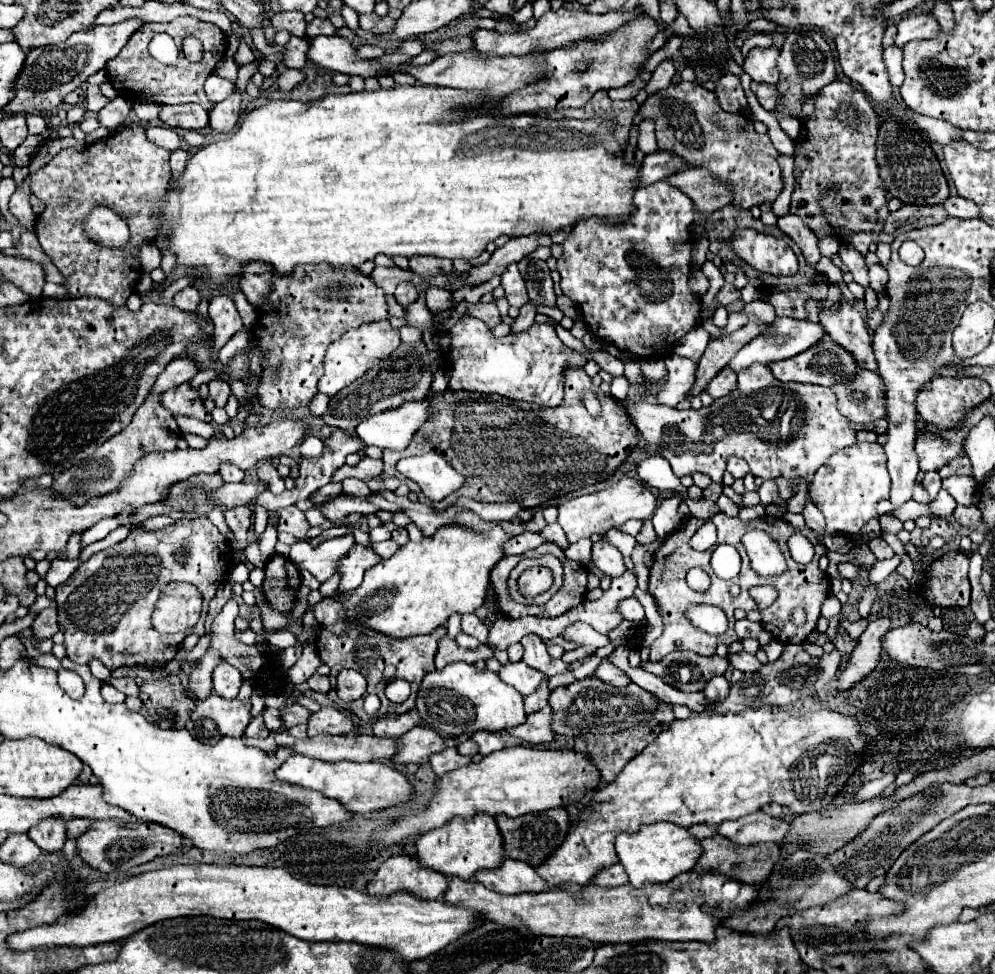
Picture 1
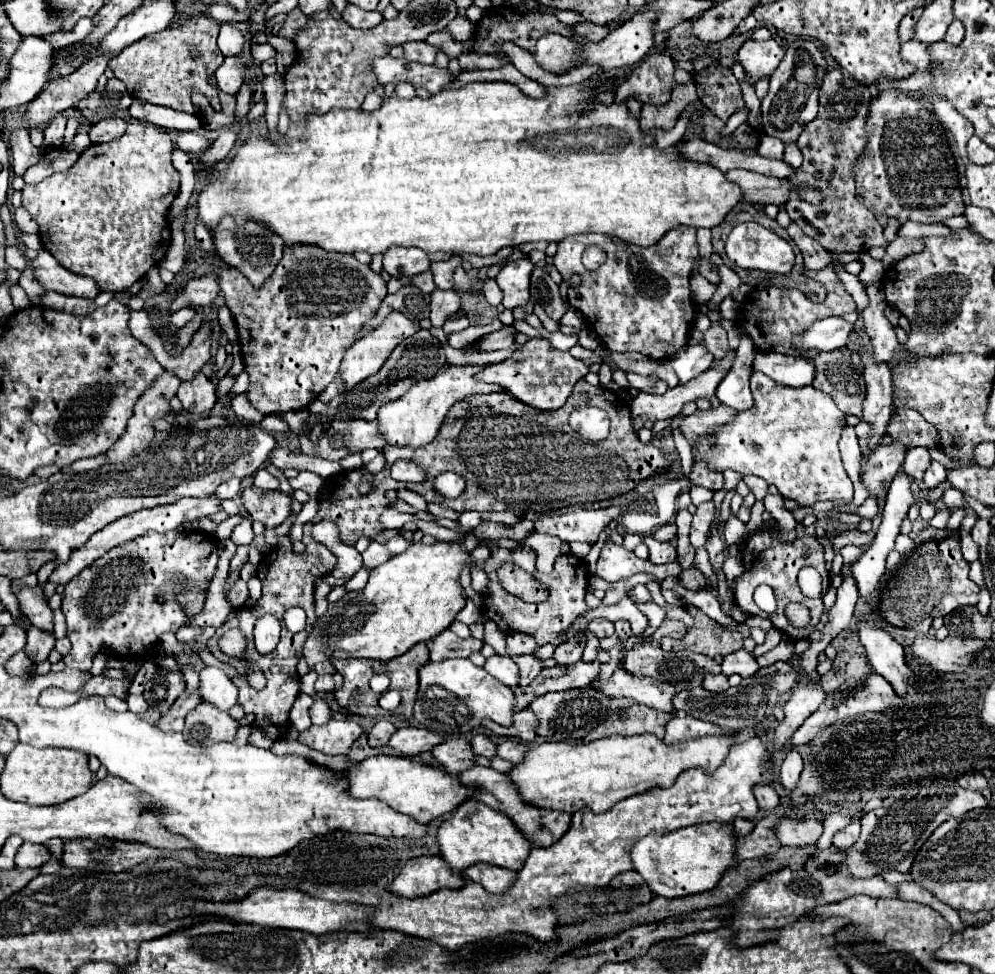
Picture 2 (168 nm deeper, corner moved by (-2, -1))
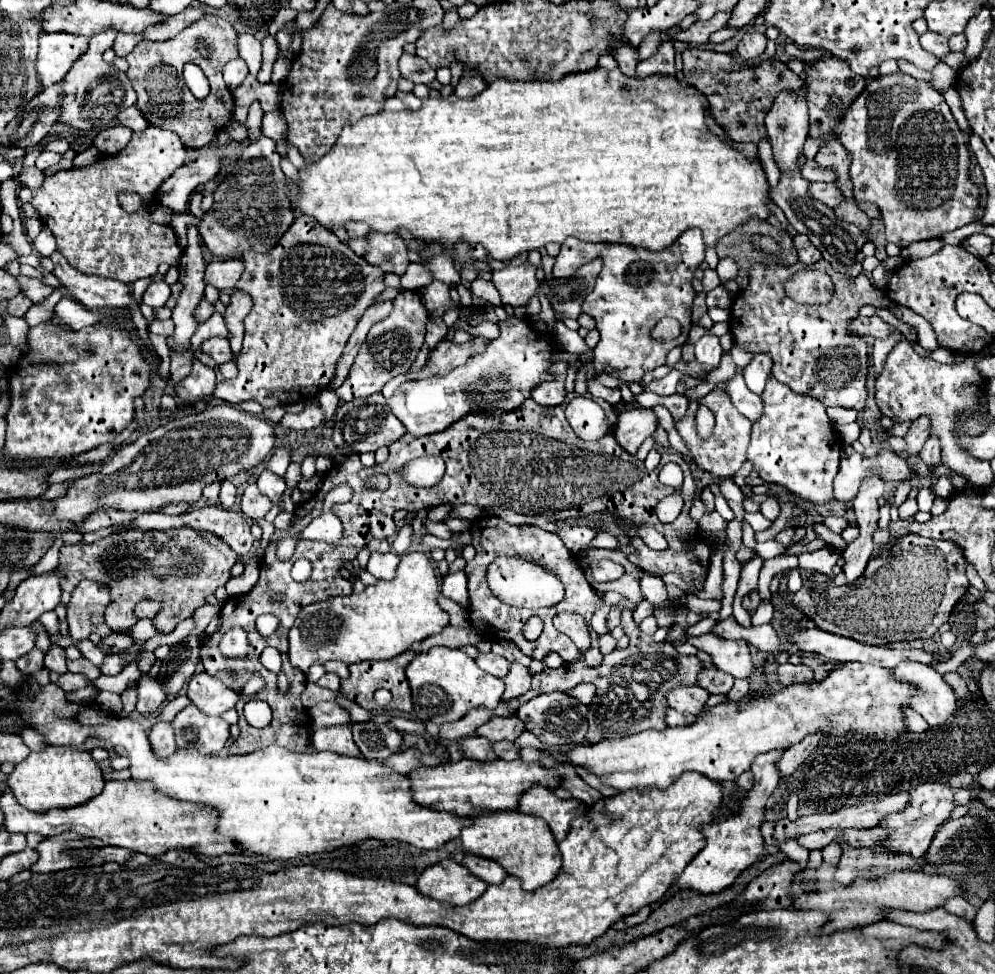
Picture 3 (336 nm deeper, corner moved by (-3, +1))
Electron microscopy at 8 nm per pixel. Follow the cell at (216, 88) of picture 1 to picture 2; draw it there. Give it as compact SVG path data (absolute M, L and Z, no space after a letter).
M226 57L224 63L216 69L216 81L220 91L224 93L238 93L244 81L244 57Z

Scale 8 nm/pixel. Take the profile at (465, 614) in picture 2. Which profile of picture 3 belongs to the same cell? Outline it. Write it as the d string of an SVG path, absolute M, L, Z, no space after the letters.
M463 571L445 575L443 583L441 583L441 593L443 593L443 597L449 597L455 603L459 603L465 611L469 609L469 591L467 591L467 579L465 579Z

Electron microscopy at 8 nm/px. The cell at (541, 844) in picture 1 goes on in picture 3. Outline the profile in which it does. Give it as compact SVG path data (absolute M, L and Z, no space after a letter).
M533 785L521 795L517 811L541 817L549 825L555 841L563 841L571 829L571 821L585 813L579 799L559 799L553 791L539 785Z

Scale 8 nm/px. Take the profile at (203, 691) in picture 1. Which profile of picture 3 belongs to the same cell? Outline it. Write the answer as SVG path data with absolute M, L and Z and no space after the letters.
M159 721L157 725L153 725L153 729L149 731L149 743L157 755L161 757L171 755L177 749L175 733L171 731L171 721Z

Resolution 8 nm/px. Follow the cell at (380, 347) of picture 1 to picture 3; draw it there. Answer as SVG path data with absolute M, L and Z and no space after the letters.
M405 291L405 293L397 295L393 305L395 305L393 311L383 321L379 321L371 327L365 343L361 345L361 349L355 357L355 363L349 369L347 381L343 381L343 385L335 389L335 393L341 401L351 401L355 397L369 397L373 393L379 393L381 387L391 377L407 371L411 367L411 363L415 361L415 357L423 345L423 337L425 337L427 309L423 307L419 293L415 293L415 291Z

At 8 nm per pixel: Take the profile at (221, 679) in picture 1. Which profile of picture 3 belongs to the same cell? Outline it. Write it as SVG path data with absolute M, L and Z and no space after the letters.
M197 673L191 677L187 687L187 697L207 715L221 715L235 707L239 693L229 689L221 679L209 673Z

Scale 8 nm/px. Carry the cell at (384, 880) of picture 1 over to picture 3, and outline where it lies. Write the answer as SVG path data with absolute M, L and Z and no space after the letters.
M443 859L427 867L419 875L415 887L431 899L451 905L467 905L487 889L487 883L479 881L457 861Z

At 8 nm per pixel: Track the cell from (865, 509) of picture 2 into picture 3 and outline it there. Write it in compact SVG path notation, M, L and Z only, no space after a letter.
M771 375L765 385L765 409L753 423L747 461L765 483L777 483L811 505L843 503L833 495L833 479L839 471L841 441L825 413L825 405L811 397L791 391Z

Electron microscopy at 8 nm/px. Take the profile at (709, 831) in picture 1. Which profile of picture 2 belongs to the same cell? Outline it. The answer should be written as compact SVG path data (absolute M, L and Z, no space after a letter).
M737 817L733 822L734 827L734 835L738 836L745 836L752 832L755 827L750 820L742 819Z

